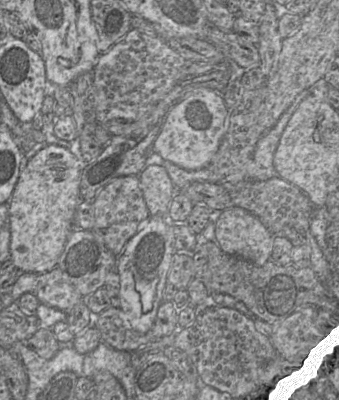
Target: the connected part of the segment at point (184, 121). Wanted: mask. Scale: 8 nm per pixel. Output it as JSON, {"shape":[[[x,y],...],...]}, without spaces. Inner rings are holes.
{"shape":[[[208,88],[194,90],[168,113],[152,145],[152,152],[185,170],[207,167],[217,152],[229,122],[222,94]]]}

